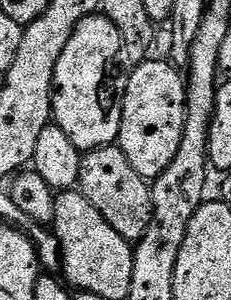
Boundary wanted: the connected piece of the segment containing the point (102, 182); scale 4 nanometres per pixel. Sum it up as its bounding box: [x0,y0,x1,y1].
[78,145,151,244]

